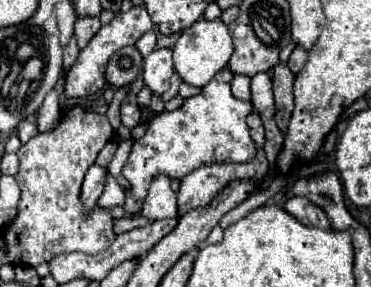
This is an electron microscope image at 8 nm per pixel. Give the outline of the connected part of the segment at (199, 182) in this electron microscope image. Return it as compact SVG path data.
M251 112L247 118L249 130L251 130L251 138L257 142L257 156L251 162L245 164L235 164L235 162L211 162L211 164L201 164L199 168L195 168L193 172L189 172L183 180L181 180L181 188L177 192L177 206L179 206L179 216L183 216L185 212L189 212L191 208L199 208L199 206L207 206L215 194L225 188L231 180L247 180L247 178L263 178L265 176L265 152L263 152L263 142L265 142L265 134L263 134L263 124L257 112Z

